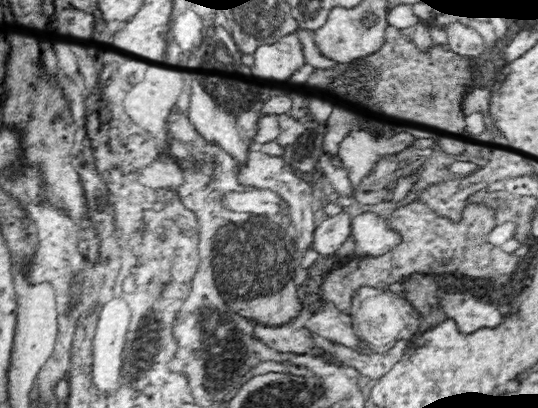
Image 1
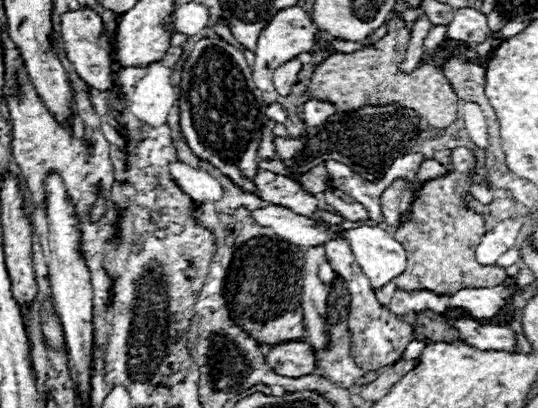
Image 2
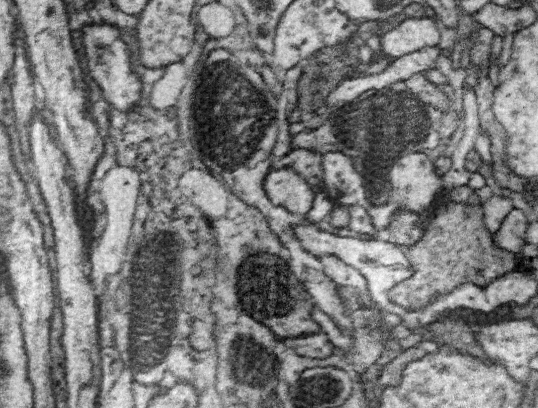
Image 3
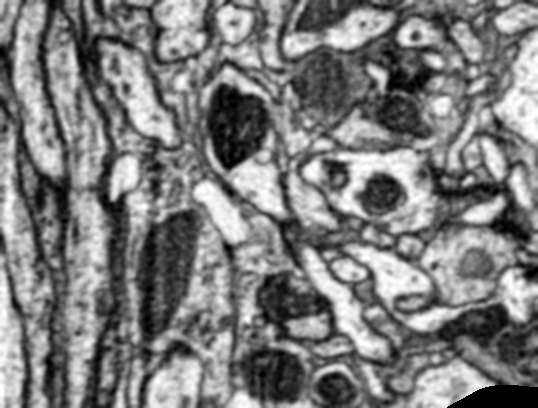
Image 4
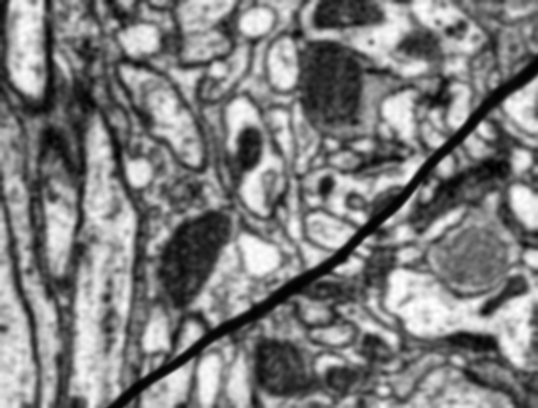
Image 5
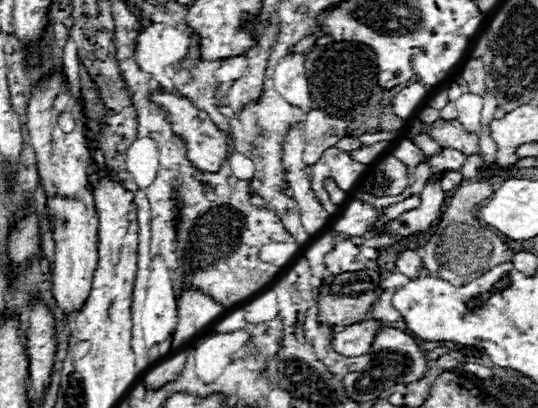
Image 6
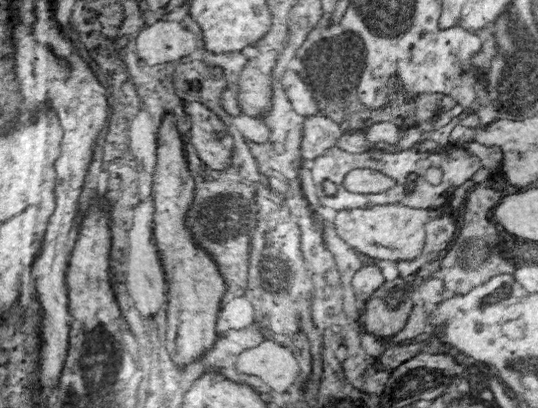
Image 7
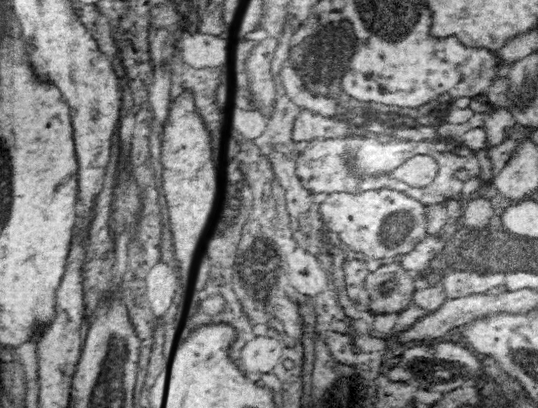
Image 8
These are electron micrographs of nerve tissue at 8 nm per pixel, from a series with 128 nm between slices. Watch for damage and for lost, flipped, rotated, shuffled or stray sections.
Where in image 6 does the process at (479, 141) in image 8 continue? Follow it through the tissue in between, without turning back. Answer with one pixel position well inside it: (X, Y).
(536, 122)

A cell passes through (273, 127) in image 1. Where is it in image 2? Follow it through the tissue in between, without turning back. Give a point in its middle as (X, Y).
(268, 151)

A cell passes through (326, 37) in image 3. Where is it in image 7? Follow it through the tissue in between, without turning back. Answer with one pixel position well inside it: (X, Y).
(399, 21)

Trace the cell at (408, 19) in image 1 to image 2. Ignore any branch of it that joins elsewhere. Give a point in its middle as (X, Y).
(440, 14)

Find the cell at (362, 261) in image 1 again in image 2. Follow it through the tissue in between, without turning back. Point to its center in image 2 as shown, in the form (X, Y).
(440, 244)

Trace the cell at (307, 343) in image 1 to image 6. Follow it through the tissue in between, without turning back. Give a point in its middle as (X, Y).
(356, 340)

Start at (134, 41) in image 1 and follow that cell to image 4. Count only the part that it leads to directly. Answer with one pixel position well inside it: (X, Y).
(182, 14)

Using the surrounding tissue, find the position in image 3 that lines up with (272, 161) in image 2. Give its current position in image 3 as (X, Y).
(271, 159)

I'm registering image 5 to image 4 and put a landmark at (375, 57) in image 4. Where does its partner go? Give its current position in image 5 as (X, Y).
(380, 63)

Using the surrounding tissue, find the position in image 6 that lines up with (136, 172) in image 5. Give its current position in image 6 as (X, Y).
(136, 169)

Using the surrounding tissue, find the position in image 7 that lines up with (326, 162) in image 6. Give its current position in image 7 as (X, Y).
(316, 162)

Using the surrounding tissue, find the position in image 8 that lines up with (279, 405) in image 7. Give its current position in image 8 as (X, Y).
(257, 392)

